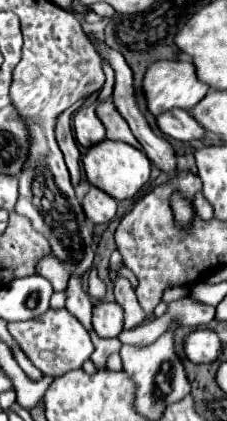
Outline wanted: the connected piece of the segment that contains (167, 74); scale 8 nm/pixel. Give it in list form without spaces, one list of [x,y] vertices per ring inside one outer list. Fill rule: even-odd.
[[[157,61],[155,65],[151,65],[145,73],[143,79],[143,89],[145,89],[145,97],[147,97],[147,107],[149,111],[157,117],[173,107],[179,109],[193,109],[209,91],[209,85],[197,79],[195,73],[195,65],[191,61]]]

